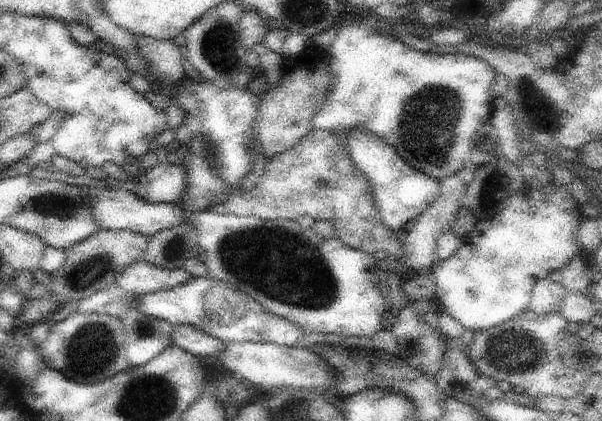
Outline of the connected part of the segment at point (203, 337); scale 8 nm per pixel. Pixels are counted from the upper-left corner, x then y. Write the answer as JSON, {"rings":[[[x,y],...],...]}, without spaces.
{"rings":[[[175,324],[172,330],[172,341],[184,351],[190,351],[192,355],[201,359],[204,357],[218,358],[224,347],[222,340],[194,327],[194,325]]]}

